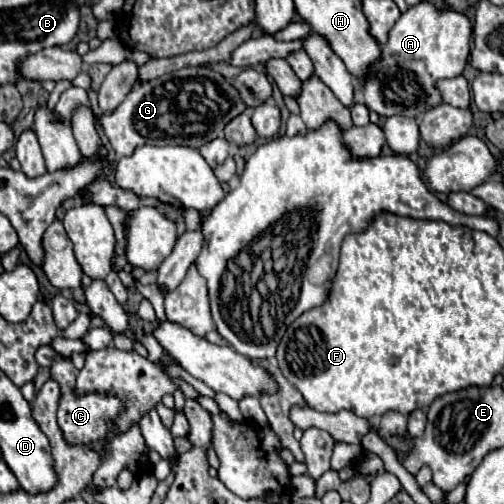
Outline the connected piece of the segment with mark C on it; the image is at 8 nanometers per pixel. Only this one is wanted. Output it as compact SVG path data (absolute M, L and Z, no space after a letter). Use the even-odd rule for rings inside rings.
M57 360L51 366L51 378L61 386L61 400L57 408L57 424L63 432L63 438L71 446L87 446L93 452L99 454L101 464L95 470L89 490L91 492L101 492L105 488L111 488L117 484L117 478L121 470L131 470L135 476L149 474L151 472L151 462L149 462L149 446L145 444L145 438L137 426L137 422L131 424L129 430L117 432L111 422L125 410L125 404L119 396L107 394L107 392L85 392L77 394L75 392L75 380L77 380L77 368L69 360Z

